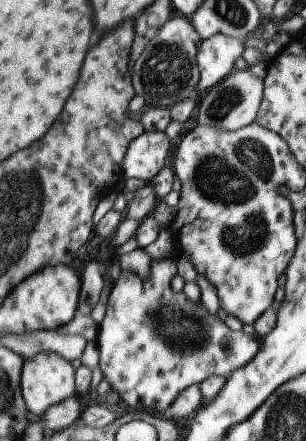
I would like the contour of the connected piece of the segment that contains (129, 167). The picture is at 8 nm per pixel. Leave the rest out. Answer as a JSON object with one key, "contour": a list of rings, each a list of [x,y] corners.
{"contour":[[[144,131],[130,142],[122,161],[124,178],[138,178],[147,184],[164,168],[170,152],[170,140],[164,132]]]}

